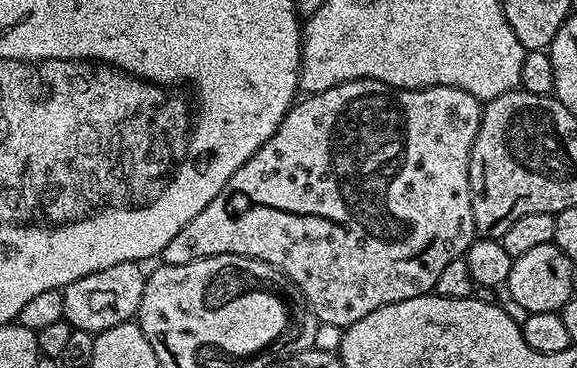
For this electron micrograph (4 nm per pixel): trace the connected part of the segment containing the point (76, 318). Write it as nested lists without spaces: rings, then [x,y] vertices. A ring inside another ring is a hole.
[[[137,262],[114,263],[114,267],[102,267],[102,271],[94,271],[90,275],[82,275],[82,279],[72,281],[65,285],[62,292],[64,295],[64,320],[71,323],[73,329],[84,329],[90,334],[98,334],[104,329],[120,325],[124,321],[131,321],[140,312],[142,295],[146,273]]]

